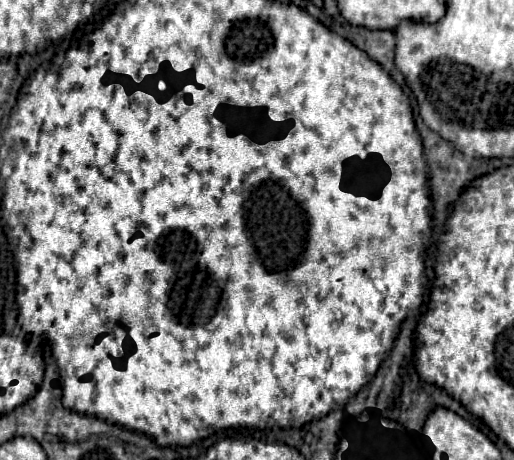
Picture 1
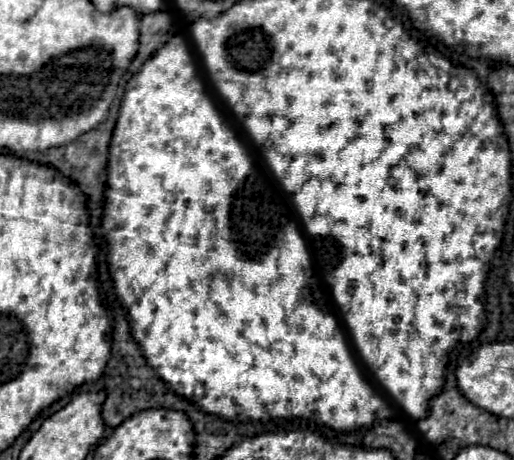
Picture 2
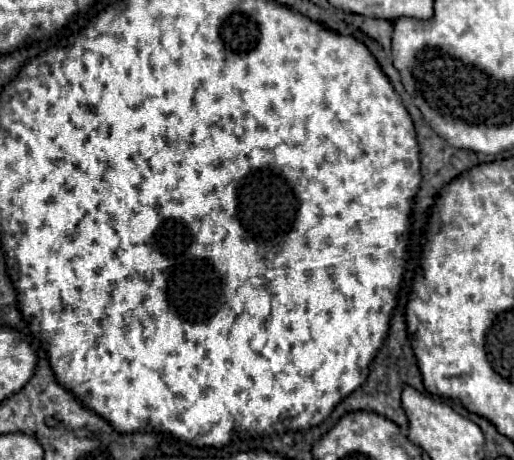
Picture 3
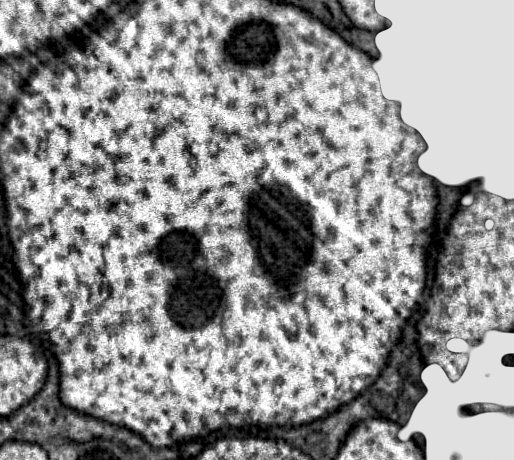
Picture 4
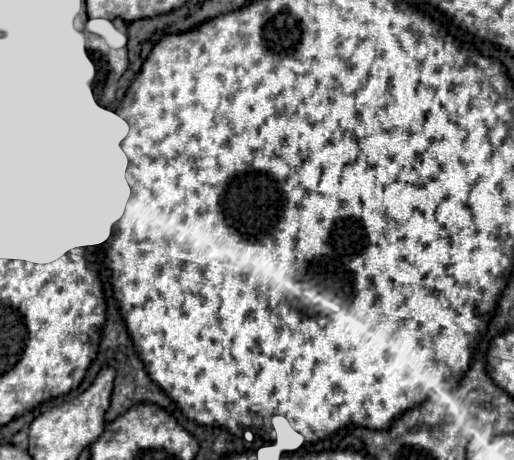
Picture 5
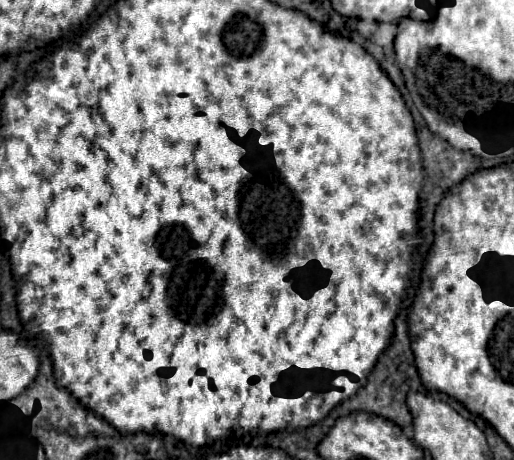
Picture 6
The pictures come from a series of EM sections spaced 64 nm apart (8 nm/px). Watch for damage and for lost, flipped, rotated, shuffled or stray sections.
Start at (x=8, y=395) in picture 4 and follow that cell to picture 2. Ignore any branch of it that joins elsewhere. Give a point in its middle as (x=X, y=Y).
(x=511, y=379)

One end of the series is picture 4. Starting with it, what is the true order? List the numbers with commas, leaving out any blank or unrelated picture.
4, 1, 2, 6, 3, 5

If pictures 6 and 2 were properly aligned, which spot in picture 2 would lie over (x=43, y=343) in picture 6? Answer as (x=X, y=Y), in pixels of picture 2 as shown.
(x=456, y=352)

